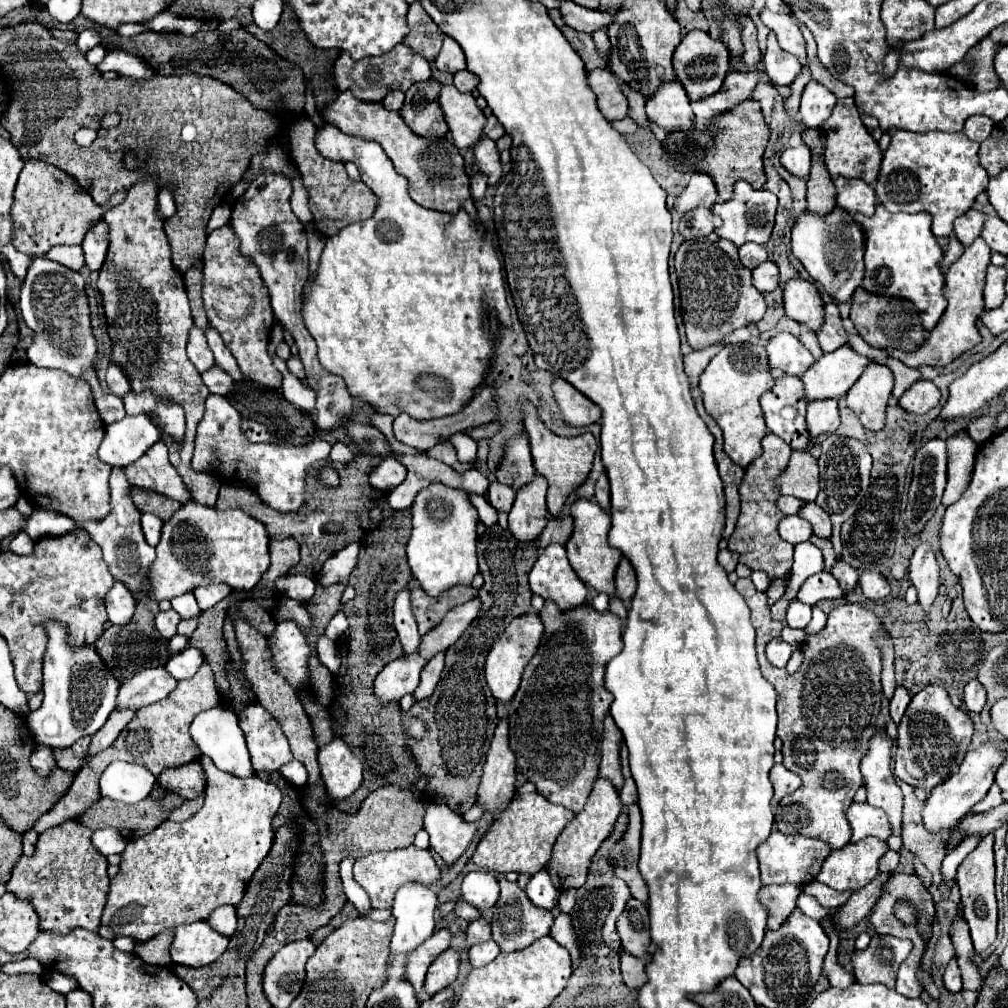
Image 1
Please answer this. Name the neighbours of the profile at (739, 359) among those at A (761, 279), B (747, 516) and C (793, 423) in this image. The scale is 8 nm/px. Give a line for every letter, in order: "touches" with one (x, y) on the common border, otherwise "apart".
A: apart
B: touches (761, 448)
C: touches (761, 407)

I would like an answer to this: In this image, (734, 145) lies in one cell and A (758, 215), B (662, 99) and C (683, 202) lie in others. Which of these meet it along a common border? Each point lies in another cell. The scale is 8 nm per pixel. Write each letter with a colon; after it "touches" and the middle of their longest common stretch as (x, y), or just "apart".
A: touches (734, 186)
B: touches (680, 130)
C: touches (713, 180)

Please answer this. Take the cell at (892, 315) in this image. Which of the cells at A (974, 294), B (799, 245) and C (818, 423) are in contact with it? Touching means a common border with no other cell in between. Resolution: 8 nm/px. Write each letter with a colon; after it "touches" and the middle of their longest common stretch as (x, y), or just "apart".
A: touches (907, 350)
B: touches (855, 291)
C: apart

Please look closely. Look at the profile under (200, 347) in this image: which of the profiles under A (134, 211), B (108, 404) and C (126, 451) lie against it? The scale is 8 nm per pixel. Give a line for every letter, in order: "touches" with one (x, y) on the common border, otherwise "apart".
A: touches (187, 353)
B: apart
C: apart

